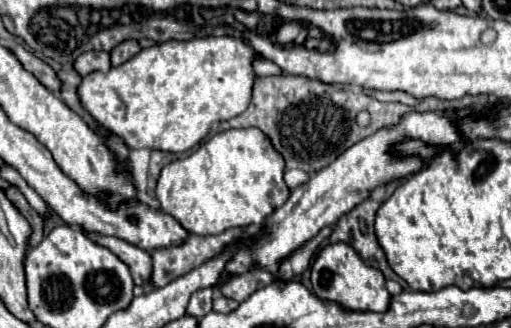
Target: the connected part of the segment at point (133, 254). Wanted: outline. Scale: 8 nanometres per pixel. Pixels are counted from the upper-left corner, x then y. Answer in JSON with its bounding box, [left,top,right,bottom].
[85,232,151,286]

